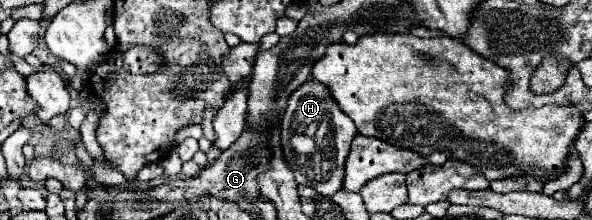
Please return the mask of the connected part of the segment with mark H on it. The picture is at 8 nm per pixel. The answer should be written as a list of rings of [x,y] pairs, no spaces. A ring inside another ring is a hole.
[[[312,79],[304,85],[300,85],[294,95],[288,101],[282,125],[280,125],[280,147],[284,151],[284,159],[290,165],[294,179],[298,185],[314,187],[320,195],[334,195],[336,191],[342,189],[342,175],[344,175],[344,163],[346,155],[350,153],[350,143],[356,137],[356,127],[354,123],[342,115],[340,107],[336,101],[330,97],[328,87],[322,83],[314,83]],[[322,129],[326,131],[320,143],[316,141],[316,131]],[[308,139],[314,139],[308,141]],[[308,147],[318,147],[316,151],[306,151]]]

